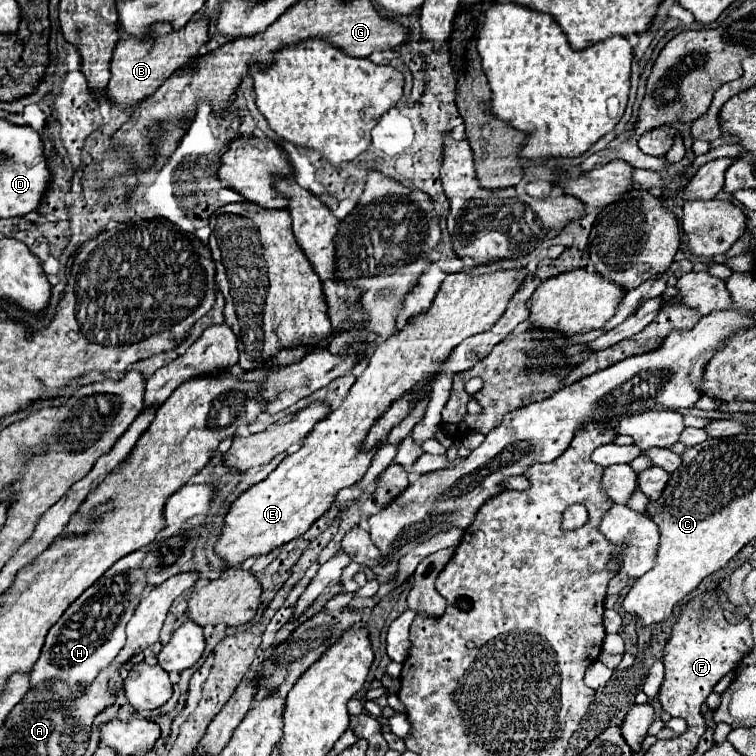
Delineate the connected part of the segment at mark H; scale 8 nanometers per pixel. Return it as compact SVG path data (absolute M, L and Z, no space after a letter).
M134 551L116 561L92 587L88 587L52 625L38 661L32 667L30 685L36 687L46 679L62 679L70 687L88 685L98 671L108 667L126 641L124 627L134 615L136 605L146 591L146 573L140 569L144 551Z

